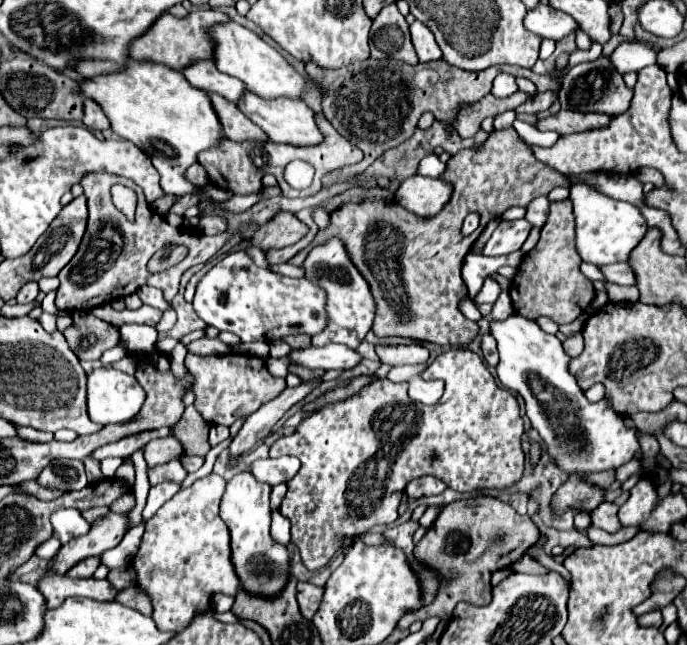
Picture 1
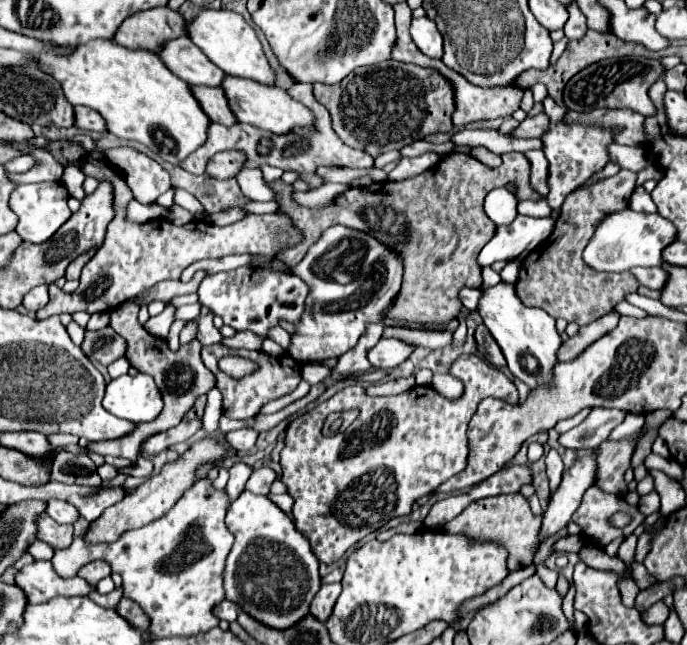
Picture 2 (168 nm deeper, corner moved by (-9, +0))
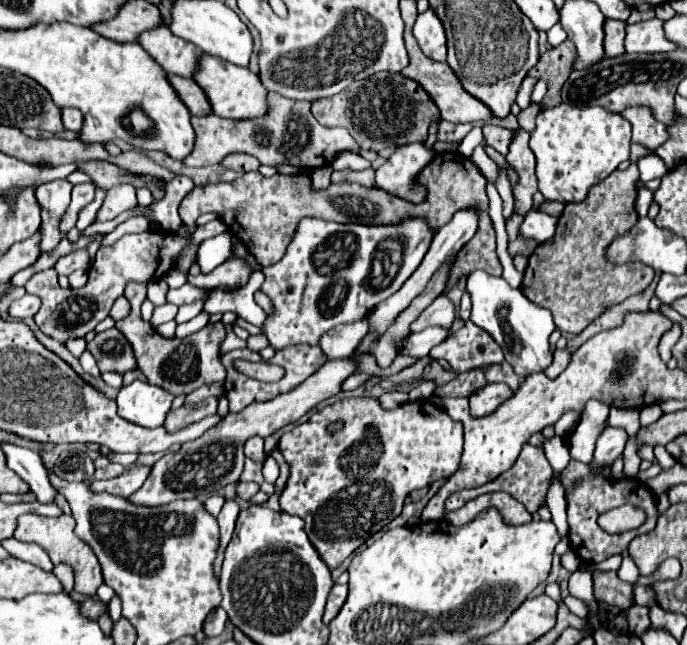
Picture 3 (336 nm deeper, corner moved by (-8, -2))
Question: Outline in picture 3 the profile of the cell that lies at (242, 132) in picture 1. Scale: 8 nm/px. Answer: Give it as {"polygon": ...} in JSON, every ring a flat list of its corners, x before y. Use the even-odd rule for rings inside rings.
{"polygon":[[167,75,169,85,175,89,179,99,185,103,185,107,191,111,191,115,207,115,211,111,211,105,201,91,201,87,187,77,177,77,177,75]]}

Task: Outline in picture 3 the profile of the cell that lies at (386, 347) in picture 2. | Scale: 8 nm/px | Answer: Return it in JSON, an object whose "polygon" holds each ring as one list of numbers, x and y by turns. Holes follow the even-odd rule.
{"polygon":[[427,327,421,333,411,333,405,343,401,343,401,355,411,355,411,357,427,357,431,347,443,343,449,337,451,329,447,327]]}

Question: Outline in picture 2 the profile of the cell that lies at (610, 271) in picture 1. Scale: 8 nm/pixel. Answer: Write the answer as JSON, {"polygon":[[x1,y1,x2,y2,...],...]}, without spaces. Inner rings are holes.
{"polygon":[[634,267,630,273,636,277,636,281,648,289,662,289,666,281,666,271,662,267]]}

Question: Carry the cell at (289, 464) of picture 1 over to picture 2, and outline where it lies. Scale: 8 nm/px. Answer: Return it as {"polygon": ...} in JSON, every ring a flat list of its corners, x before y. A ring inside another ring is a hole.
{"polygon":[[262,465,260,469,254,469,248,483,246,483,246,489,252,491,252,493,258,493,258,495,268,495,270,493,270,485,278,479,278,473,268,467,268,465]]}

